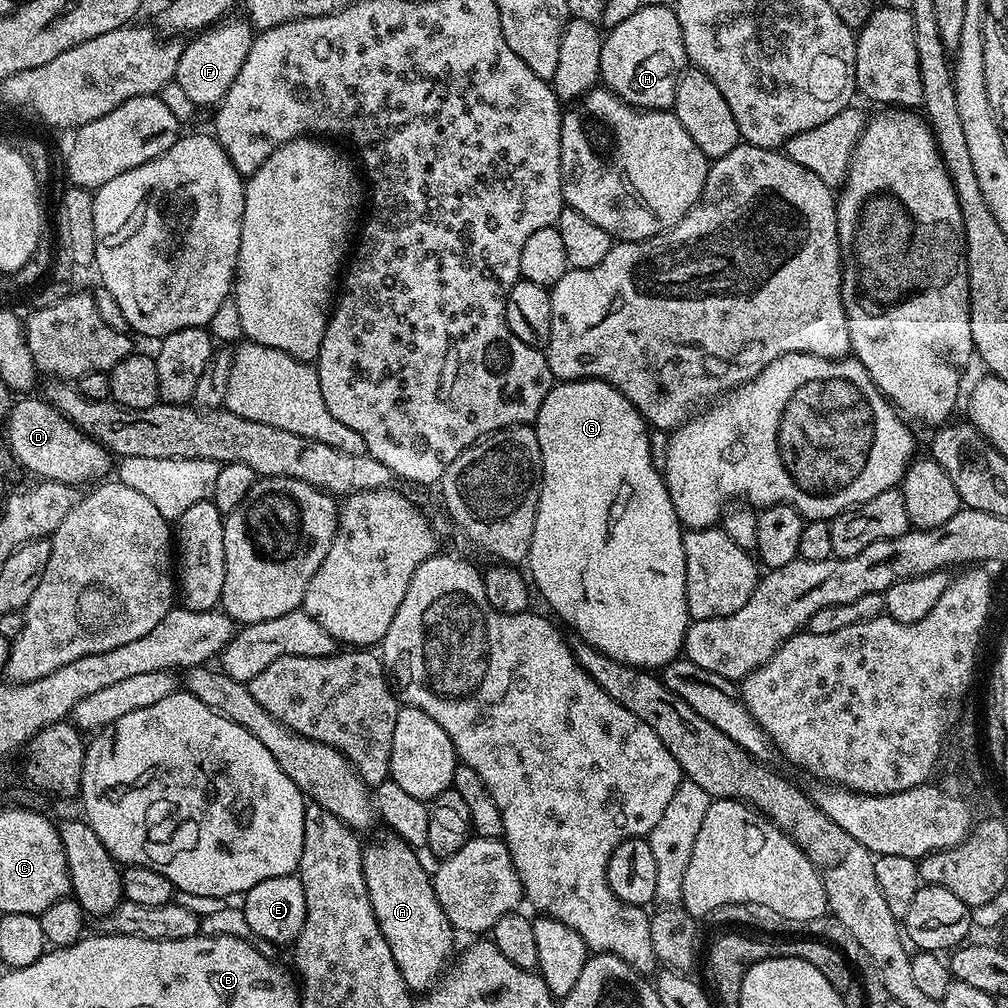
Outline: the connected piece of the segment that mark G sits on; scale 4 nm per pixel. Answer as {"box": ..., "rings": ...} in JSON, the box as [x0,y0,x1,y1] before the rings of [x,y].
{"box":[526,380,690,669],"rings":[[[566,380],[553,383],[538,410],[534,427],[538,438],[538,450],[542,454],[542,474],[538,514],[534,518],[534,538],[530,542],[526,568],[529,568],[527,571],[530,573],[535,591],[544,595],[545,602],[580,635],[579,639],[591,648],[596,648],[602,654],[635,668],[663,669],[665,664],[681,655],[684,635],[688,633],[690,623],[686,602],[685,529],[674,510],[674,502],[670,502],[668,487],[665,486],[661,469],[653,457],[648,421],[621,392],[614,390],[614,386],[601,380]]]}

